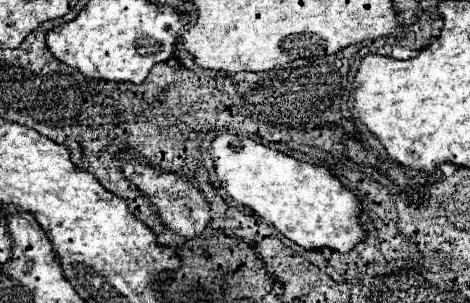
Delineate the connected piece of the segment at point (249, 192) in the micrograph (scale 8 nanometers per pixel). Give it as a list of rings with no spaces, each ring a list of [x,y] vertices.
[[[223,133],[213,141],[211,157],[215,161],[217,175],[221,179],[223,189],[241,205],[253,209],[255,215],[263,217],[269,225],[273,225],[281,235],[291,239],[293,243],[301,245],[303,249],[323,249],[329,247],[331,251],[349,253],[365,235],[359,215],[361,215],[361,201],[349,189],[341,185],[341,181],[327,169],[319,165],[311,165],[305,161],[297,161],[289,155],[283,155],[271,147],[265,147],[249,137]]]

